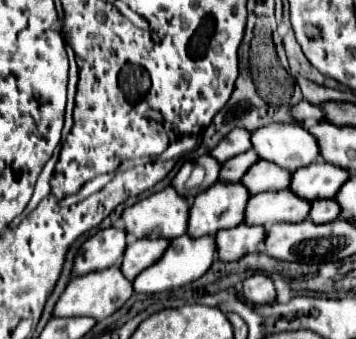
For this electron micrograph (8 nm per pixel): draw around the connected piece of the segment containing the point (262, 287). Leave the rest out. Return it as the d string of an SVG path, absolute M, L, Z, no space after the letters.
M253 274L243 280L243 296L255 304L267 304L275 300L275 286L269 276Z

